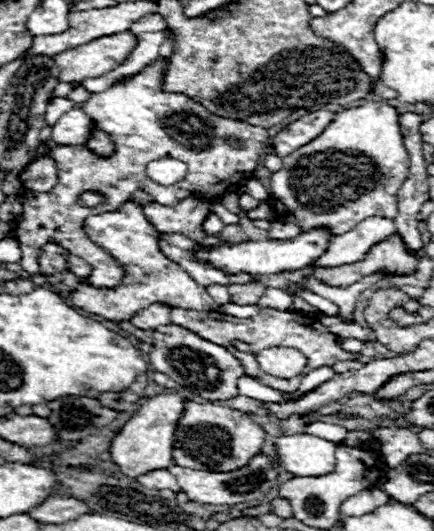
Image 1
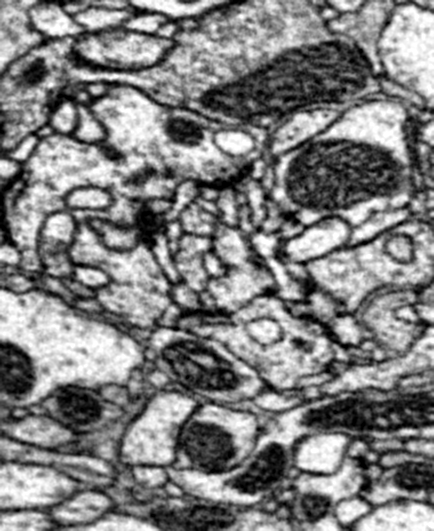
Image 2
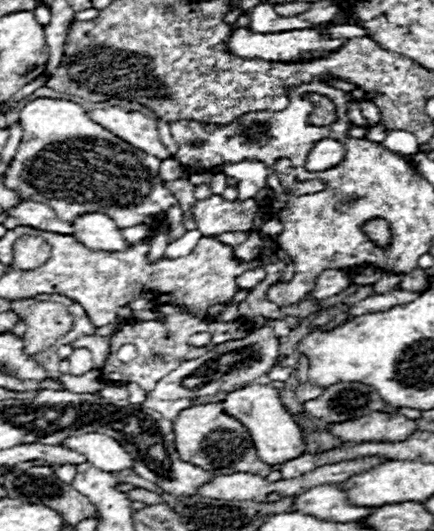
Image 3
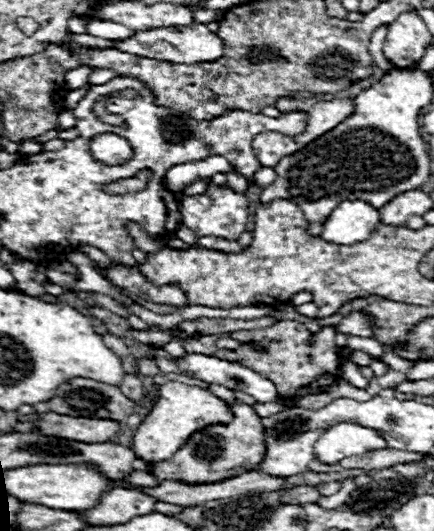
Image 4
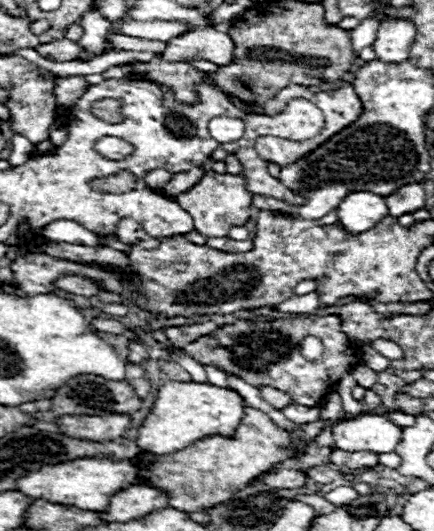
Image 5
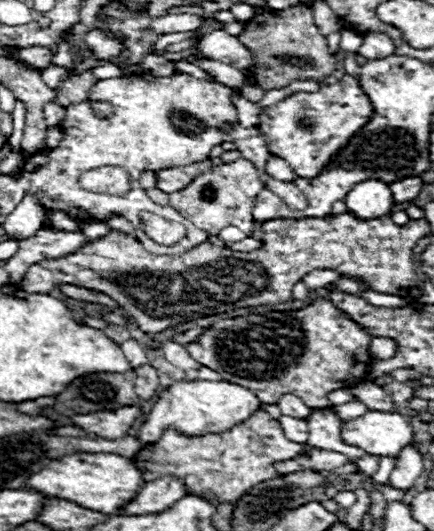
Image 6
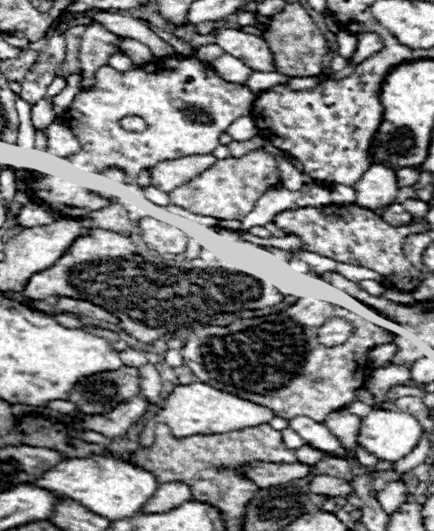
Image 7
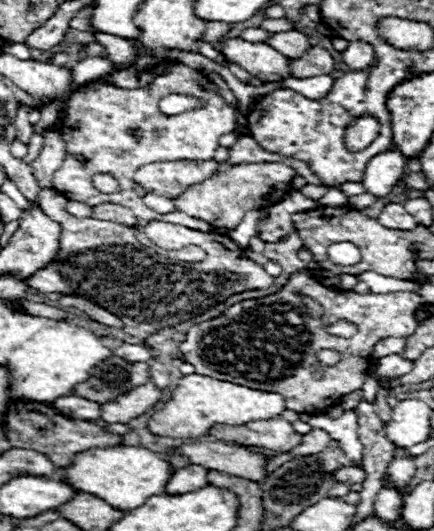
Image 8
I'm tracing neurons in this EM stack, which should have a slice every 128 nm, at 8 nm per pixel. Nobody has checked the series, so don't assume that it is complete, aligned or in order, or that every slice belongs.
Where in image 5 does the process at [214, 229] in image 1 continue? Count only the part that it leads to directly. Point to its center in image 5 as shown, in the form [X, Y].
[179, 279]

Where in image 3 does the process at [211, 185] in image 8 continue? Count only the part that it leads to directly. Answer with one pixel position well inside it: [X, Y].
[214, 215]

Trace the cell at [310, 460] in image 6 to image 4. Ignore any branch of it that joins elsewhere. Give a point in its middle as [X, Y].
[375, 460]

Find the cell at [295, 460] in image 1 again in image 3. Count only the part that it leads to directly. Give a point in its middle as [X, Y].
[102, 453]

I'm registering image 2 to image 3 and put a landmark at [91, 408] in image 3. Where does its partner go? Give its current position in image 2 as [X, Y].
[343, 407]

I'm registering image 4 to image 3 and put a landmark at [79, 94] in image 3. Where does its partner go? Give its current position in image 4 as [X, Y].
[353, 92]

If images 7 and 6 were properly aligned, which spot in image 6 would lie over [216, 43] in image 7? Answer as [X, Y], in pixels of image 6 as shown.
[213, 50]

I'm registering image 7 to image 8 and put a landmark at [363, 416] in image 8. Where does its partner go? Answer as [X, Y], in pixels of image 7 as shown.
[359, 423]

